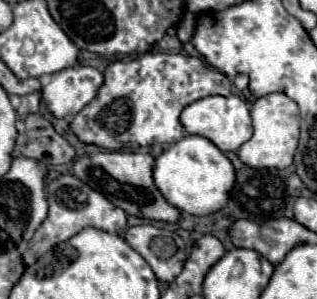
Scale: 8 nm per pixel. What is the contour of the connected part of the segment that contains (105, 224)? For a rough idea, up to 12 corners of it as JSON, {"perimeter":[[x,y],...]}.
{"perimeter":[[72,173],[48,183],[38,257],[88,225],[120,233],[126,213]]}

